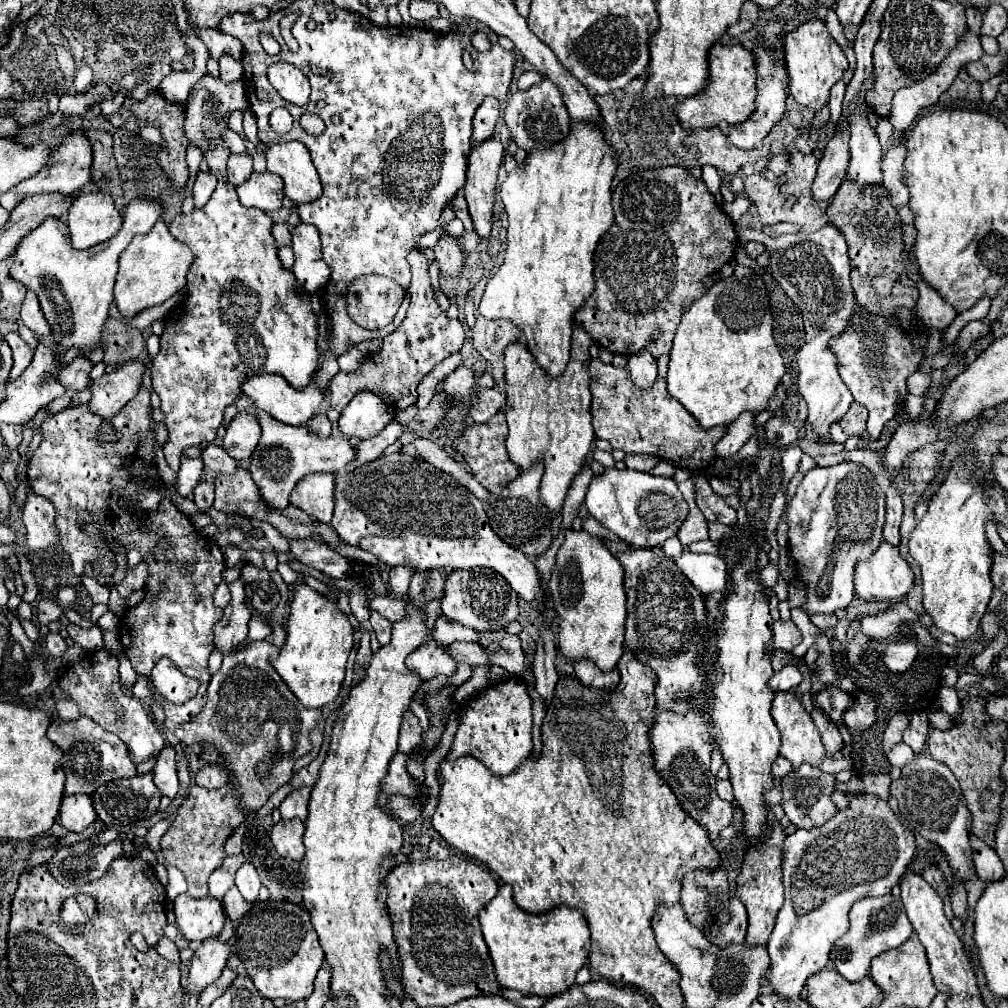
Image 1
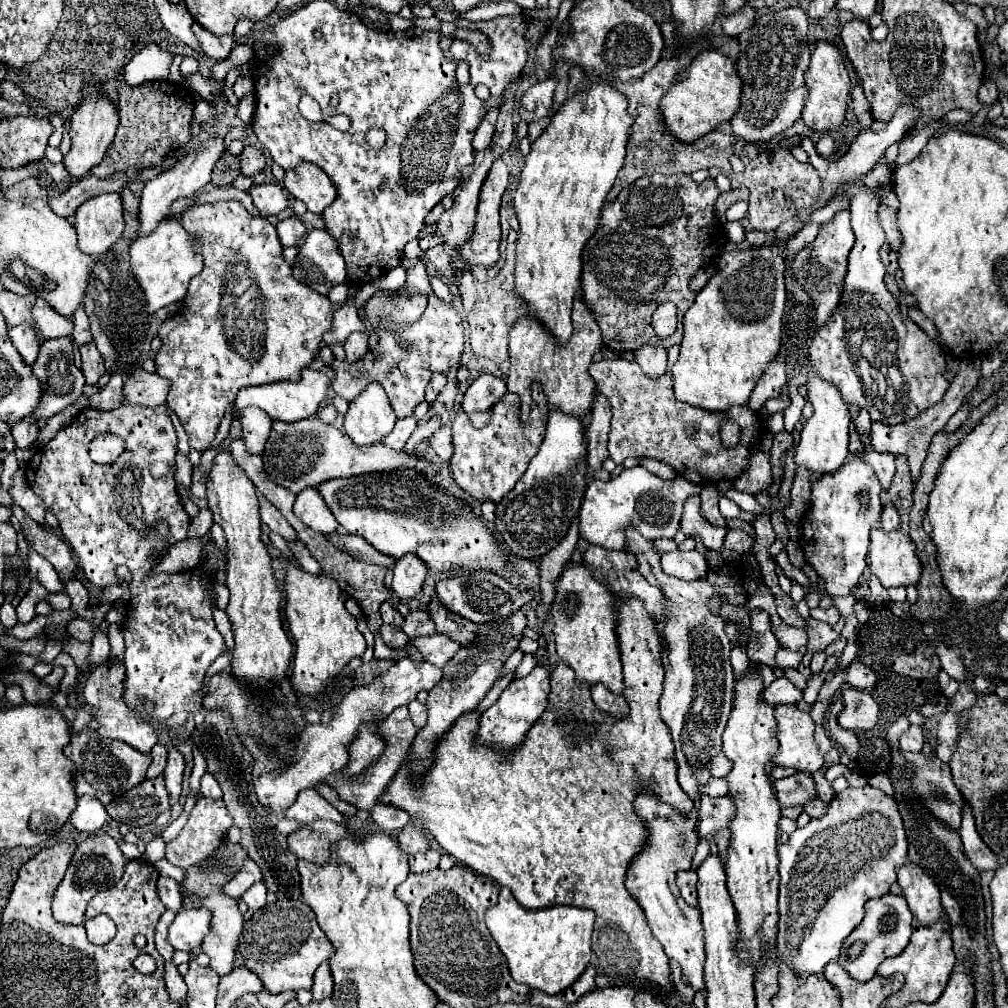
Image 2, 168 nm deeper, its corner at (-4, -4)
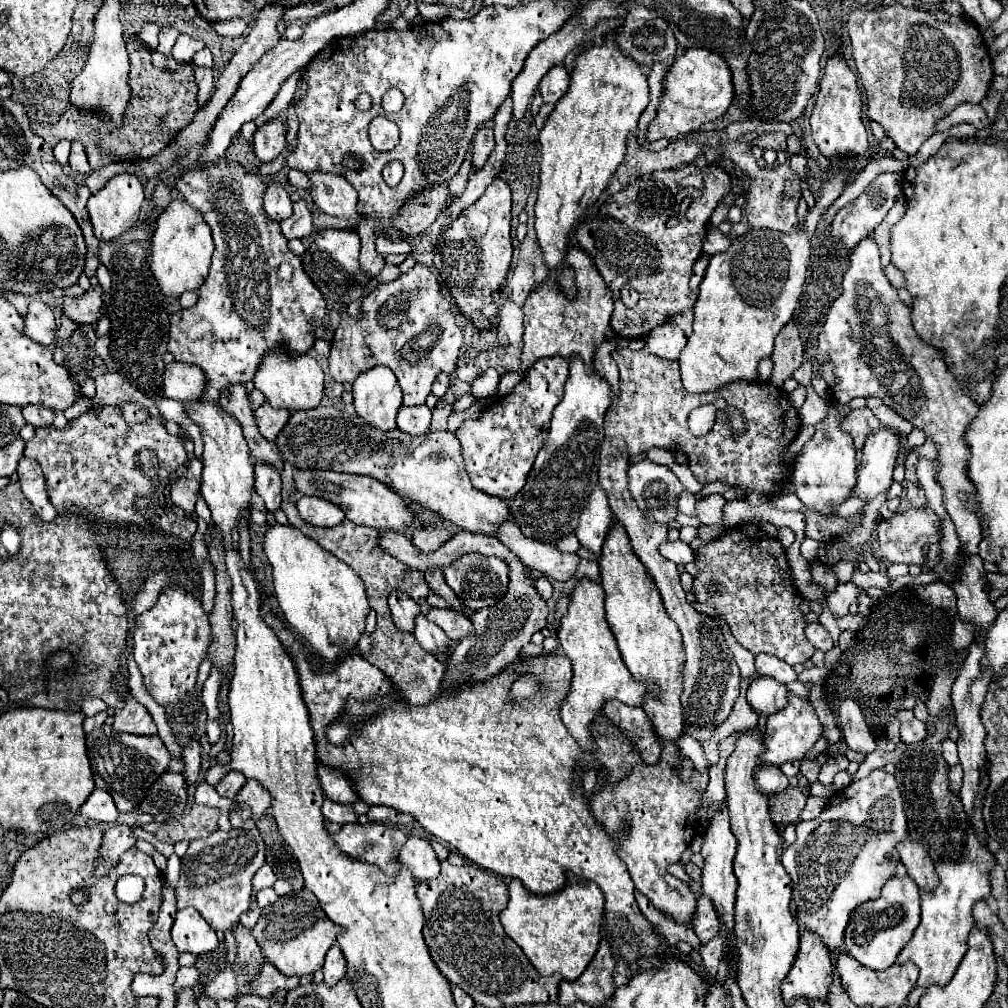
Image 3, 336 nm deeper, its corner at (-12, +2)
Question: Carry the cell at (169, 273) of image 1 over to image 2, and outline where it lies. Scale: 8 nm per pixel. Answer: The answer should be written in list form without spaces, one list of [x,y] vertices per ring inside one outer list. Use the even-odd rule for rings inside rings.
[[[164,219],[150,235],[142,235],[130,247],[132,269],[148,299],[148,311],[156,313],[174,301],[184,299],[188,283],[202,271],[202,255],[194,251],[194,235],[190,235],[178,219]]]

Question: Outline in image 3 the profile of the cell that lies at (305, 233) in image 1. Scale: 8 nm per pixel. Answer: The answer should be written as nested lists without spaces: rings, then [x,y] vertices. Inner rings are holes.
[[[320,229],[316,231],[314,243],[302,255],[302,267],[328,301],[348,305],[350,301],[362,297],[364,285],[370,281],[358,267],[358,253],[360,253],[360,237],[356,231]]]

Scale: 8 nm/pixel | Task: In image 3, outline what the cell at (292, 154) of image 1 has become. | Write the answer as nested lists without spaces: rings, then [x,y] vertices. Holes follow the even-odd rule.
[[[308,173],[310,195],[314,203],[328,215],[338,219],[356,219],[356,201],[358,193],[346,177],[334,173]]]

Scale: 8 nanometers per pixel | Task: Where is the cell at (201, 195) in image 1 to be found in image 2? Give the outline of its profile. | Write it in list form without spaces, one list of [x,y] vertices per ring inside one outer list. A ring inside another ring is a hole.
[[[226,151],[220,161],[214,167],[212,173],[212,185],[216,187],[228,187],[232,185],[232,181],[240,175],[240,157],[232,155],[230,151]]]

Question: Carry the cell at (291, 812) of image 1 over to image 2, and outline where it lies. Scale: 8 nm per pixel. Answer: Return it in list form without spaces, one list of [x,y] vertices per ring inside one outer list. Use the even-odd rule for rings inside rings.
[[[316,789],[302,791],[294,805],[286,811],[288,819],[296,819],[298,823],[314,823],[318,819],[330,819],[334,823],[342,823],[342,813],[338,813]]]

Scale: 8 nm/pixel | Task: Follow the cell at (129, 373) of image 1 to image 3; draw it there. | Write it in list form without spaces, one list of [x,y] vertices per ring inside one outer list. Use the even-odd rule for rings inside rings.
[[[170,363],[164,369],[162,395],[190,403],[198,399],[204,391],[204,373],[188,363]]]

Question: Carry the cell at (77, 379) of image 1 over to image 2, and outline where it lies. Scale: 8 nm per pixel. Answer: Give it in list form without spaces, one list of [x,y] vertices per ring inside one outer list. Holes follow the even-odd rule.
[[[94,341],[86,343],[80,347],[80,353],[84,353],[84,359],[82,359],[82,373],[86,377],[86,383],[88,385],[96,385],[96,381],[104,375],[104,357],[98,353]]]

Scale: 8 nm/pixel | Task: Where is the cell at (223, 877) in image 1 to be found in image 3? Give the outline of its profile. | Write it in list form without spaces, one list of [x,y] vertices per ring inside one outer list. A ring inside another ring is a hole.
[[[264,863],[264,865],[256,871],[256,875],[254,875],[254,879],[252,879],[252,887],[254,887],[254,891],[260,891],[260,889],[264,889],[264,887],[272,887],[274,881],[276,881],[276,875],[274,875],[272,869]]]

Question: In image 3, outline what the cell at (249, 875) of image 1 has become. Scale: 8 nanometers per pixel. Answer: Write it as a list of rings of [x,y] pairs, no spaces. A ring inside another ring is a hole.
[[[262,889],[262,891],[258,891],[258,895],[256,895],[256,901],[258,901],[258,907],[260,907],[260,909],[266,907],[266,905],[272,905],[276,899],[278,899],[278,895],[276,895],[274,889]]]

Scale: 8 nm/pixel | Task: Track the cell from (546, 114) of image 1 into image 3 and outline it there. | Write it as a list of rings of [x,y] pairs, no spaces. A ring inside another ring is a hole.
[[[562,65],[552,67],[552,69],[542,77],[542,81],[540,81],[540,85],[538,85],[538,91],[540,91],[544,103],[550,103],[550,105],[558,103],[558,101],[564,97],[566,89],[568,89],[568,83],[570,83],[570,75],[566,73],[566,69],[564,69]]]

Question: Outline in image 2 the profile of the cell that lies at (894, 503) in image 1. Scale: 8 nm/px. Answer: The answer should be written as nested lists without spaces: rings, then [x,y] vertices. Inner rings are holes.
[[[890,501],[884,503],[884,509],[882,509],[882,515],[880,515],[880,521],[882,521],[882,529],[884,529],[886,533],[890,533],[890,531],[894,531],[894,529],[900,527],[900,515],[898,515],[896,507],[894,507]]]

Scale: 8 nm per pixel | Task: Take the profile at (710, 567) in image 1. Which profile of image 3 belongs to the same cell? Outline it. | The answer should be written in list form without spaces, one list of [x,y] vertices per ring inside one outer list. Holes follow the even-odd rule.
[[[680,539],[678,541],[668,541],[668,543],[660,545],[660,553],[664,553],[664,557],[674,561],[676,565],[686,565],[686,563],[694,561],[694,557],[696,557],[692,547],[688,543],[680,541]]]

